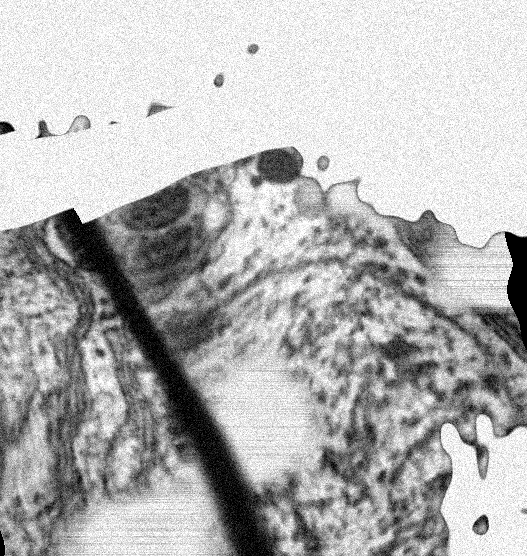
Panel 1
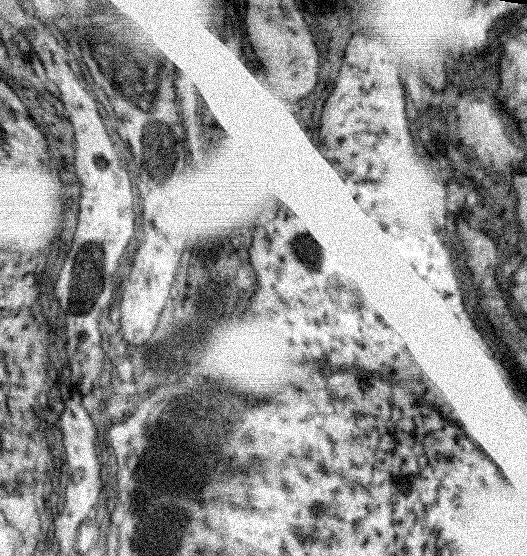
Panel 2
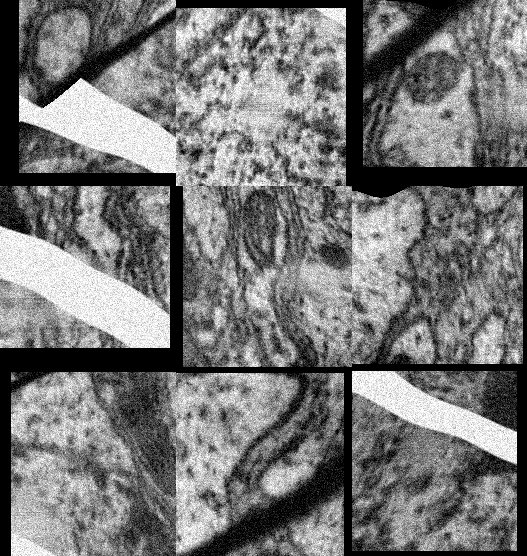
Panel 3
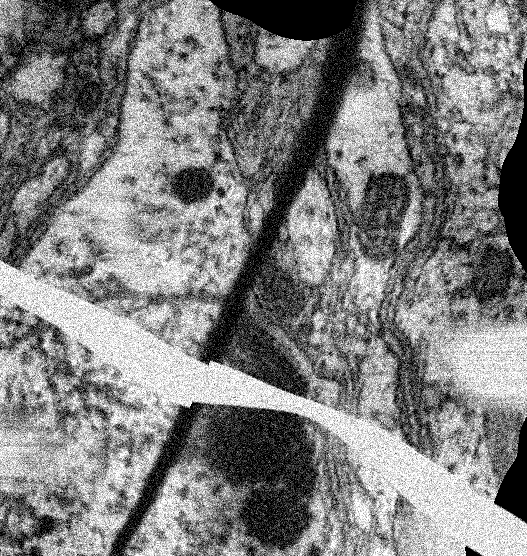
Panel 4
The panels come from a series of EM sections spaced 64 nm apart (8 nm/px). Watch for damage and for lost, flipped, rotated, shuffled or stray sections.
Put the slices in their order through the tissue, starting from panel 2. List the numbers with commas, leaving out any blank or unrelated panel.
2, 4, 1, 3

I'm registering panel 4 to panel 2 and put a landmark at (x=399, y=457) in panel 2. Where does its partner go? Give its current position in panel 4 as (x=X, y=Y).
(x=57, y=408)

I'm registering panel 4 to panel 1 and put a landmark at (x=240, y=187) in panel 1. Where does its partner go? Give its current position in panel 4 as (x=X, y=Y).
(x=236, y=193)

